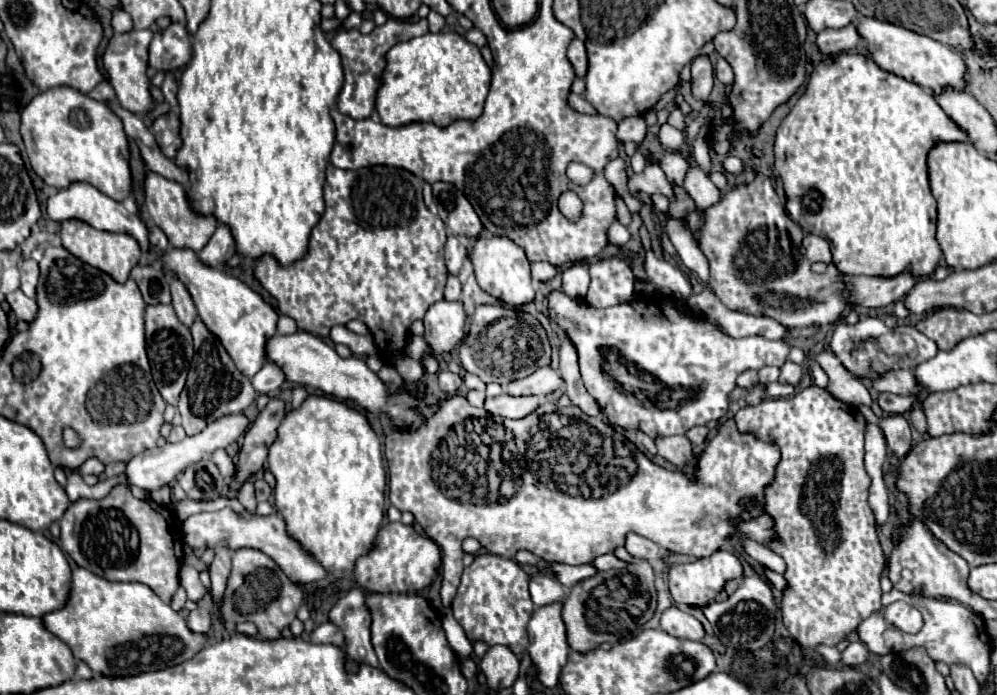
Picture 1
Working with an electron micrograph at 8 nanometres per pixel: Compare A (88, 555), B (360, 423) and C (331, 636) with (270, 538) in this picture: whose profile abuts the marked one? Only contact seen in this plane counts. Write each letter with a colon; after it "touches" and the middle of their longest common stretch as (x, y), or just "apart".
A: touches (181, 533)
B: touches (300, 543)
C: apart

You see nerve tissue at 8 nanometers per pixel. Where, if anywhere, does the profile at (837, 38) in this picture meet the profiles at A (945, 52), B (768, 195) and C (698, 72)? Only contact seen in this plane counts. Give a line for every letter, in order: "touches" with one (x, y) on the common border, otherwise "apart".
A: touches (857, 30)
B: apart
C: apart

